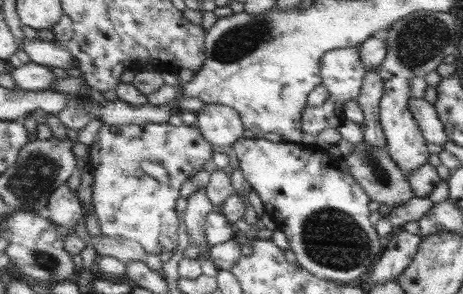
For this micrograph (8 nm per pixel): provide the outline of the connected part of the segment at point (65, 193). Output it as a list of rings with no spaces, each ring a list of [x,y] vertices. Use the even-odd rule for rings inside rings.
[[[61,185],[50,194],[46,209],[48,218],[59,227],[74,227],[82,219],[82,203],[68,185]]]

